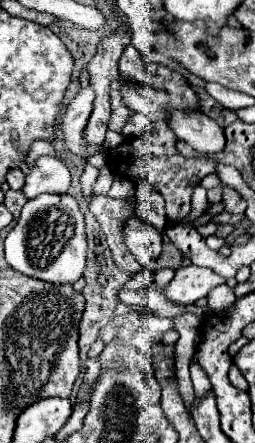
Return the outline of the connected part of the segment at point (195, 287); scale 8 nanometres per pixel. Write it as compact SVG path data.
M190 264L186 268L176 270L176 276L166 290L166 298L176 304L188 306L188 304L194 304L196 300L208 296L208 292L212 288L216 288L224 282L226 280L222 276L218 276L214 270Z

